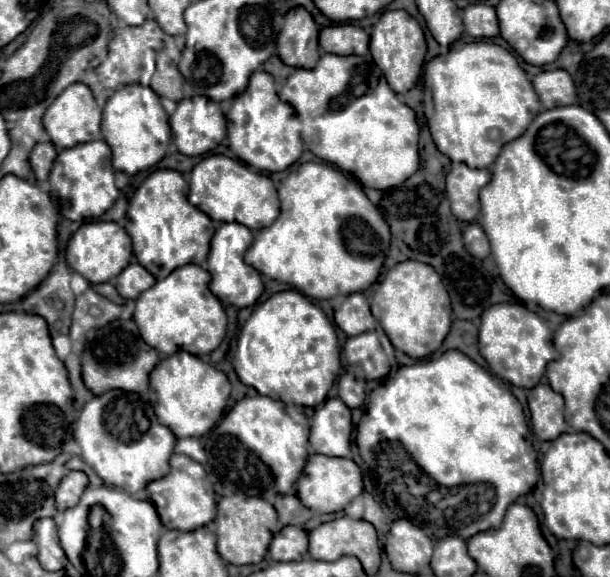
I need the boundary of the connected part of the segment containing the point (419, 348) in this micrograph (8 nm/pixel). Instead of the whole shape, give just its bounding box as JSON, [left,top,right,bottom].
[371,260,451,358]

